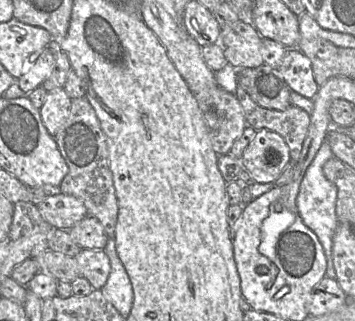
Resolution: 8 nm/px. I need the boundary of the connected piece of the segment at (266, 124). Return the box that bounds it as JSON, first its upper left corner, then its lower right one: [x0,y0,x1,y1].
[235,86,311,162]

